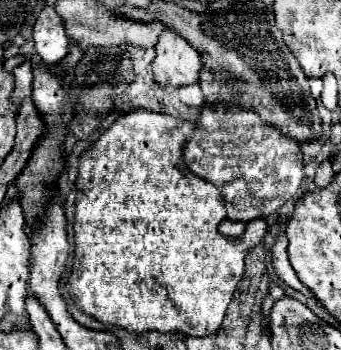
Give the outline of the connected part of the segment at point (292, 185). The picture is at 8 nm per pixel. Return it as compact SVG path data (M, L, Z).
M222 100L202 104L194 134L184 144L182 162L224 194L228 220L236 222L250 222L278 212L286 200L296 196L304 178L304 154L294 138L266 124L256 112L228 106Z

